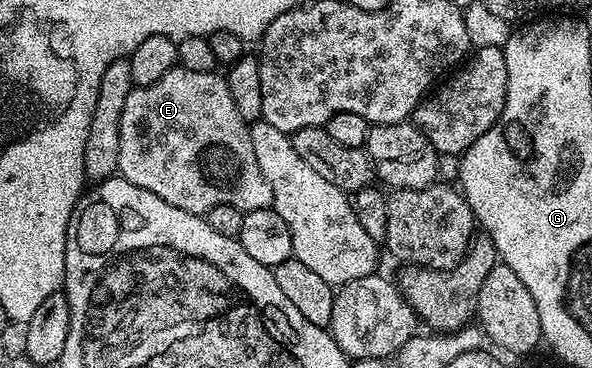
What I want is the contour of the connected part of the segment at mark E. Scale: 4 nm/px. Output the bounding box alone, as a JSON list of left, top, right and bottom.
[117,66,273,216]

